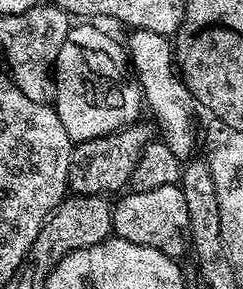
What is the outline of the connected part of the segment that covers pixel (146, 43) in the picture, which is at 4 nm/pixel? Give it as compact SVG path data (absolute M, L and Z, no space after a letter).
M135 29L130 35L126 50L131 69L142 88L143 103L158 122L161 141L181 162L187 161L193 157L191 154L196 146L196 112L200 105L177 72L173 45L167 37L154 31Z

